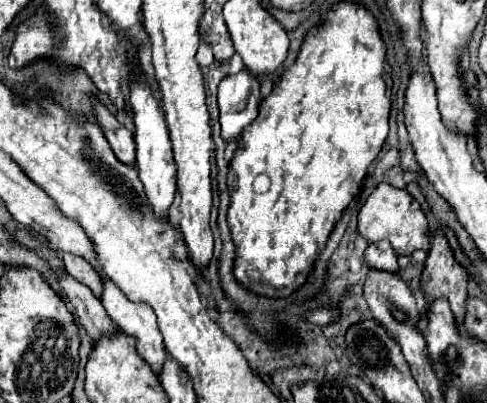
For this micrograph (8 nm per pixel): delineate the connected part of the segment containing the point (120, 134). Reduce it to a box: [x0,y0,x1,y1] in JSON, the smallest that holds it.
[91,97,135,165]

